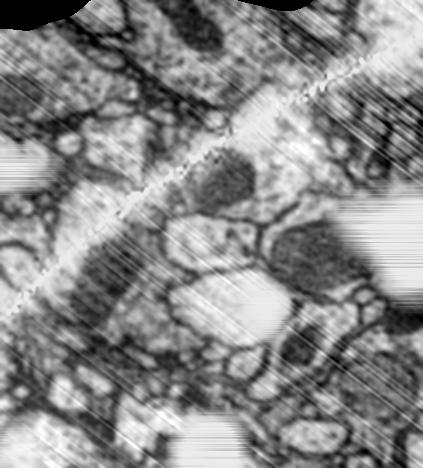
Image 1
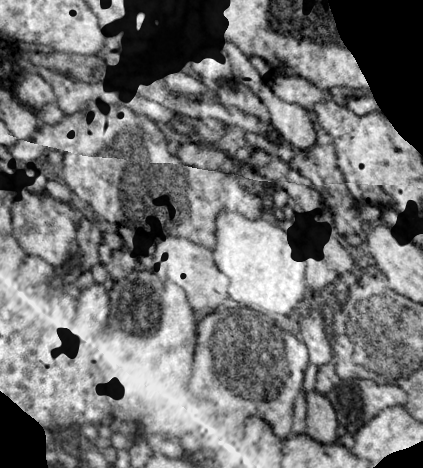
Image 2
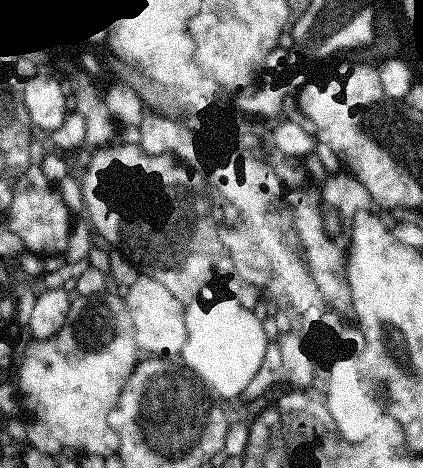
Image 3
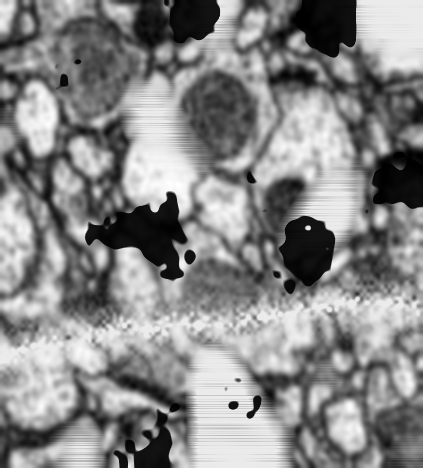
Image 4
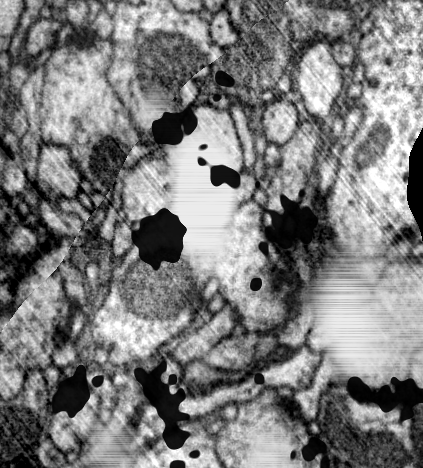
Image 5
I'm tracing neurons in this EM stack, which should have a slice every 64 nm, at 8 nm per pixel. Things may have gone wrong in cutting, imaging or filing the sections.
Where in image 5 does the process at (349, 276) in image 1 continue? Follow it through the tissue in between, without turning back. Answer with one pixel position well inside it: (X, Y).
(162, 61)

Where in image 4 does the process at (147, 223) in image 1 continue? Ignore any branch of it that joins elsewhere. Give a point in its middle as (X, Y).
(251, 254)

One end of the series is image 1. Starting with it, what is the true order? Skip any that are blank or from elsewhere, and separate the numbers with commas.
1, 2, 3, 4, 5

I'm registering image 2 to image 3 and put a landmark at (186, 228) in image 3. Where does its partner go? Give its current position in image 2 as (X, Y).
(183, 181)

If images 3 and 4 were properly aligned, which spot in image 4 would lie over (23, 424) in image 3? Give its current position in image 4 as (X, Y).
(364, 114)

